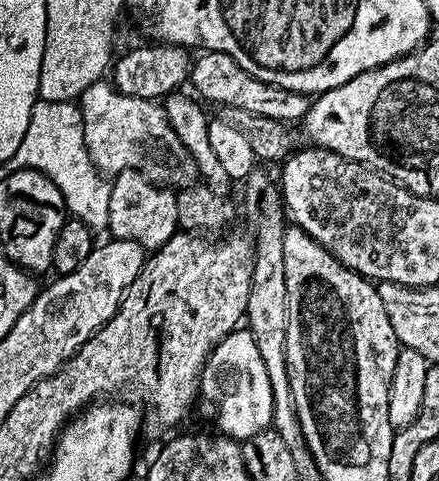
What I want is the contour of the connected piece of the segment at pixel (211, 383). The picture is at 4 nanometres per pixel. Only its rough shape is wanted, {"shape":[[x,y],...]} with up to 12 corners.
{"shape":[[250,329],[216,344],[200,394],[217,429],[245,440],[273,423],[272,384]]}

